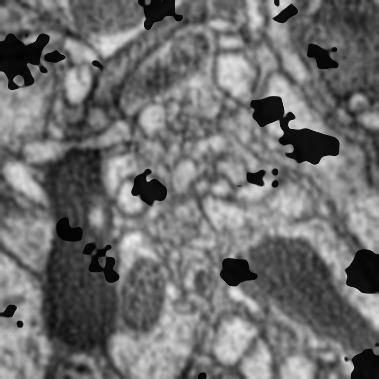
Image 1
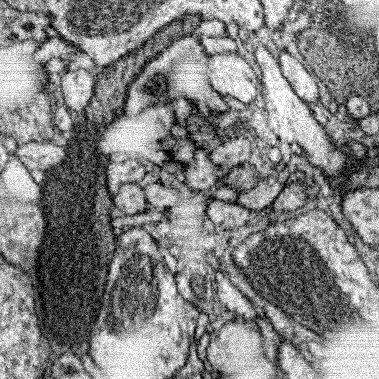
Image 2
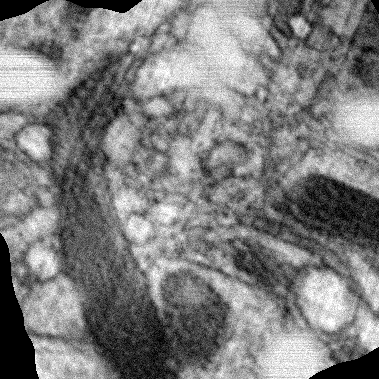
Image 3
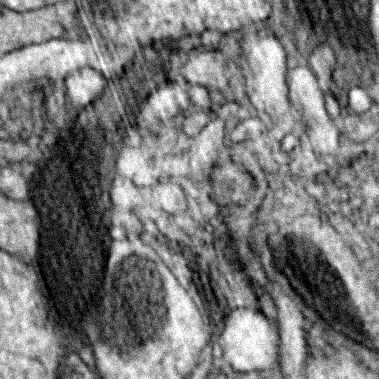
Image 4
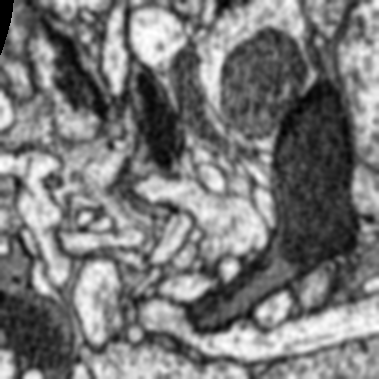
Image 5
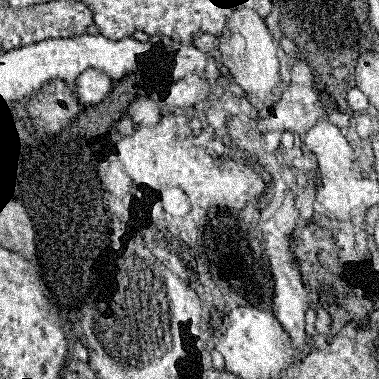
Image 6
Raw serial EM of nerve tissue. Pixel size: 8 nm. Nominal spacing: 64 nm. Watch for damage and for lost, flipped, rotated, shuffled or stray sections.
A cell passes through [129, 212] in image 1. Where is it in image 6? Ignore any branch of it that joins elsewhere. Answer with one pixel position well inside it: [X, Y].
[114, 176]

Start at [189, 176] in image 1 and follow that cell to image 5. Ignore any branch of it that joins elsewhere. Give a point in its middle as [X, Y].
[174, 236]

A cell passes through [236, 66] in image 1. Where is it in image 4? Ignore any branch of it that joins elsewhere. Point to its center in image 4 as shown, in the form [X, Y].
[205, 69]

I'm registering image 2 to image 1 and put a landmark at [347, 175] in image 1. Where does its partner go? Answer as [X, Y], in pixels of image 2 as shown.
[346, 170]

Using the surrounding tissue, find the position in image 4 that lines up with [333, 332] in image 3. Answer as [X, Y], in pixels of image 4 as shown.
[238, 369]

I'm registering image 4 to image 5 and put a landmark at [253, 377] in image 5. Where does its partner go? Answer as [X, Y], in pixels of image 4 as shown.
[92, 22]

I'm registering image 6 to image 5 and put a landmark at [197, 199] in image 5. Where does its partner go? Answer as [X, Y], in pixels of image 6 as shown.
[191, 177]

